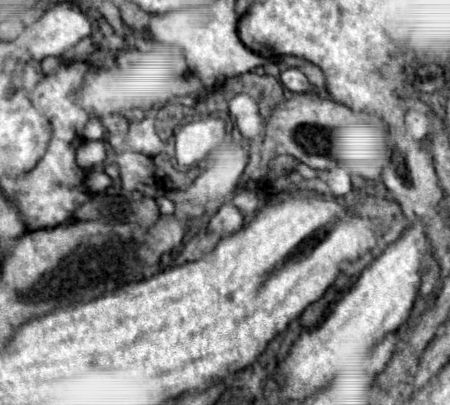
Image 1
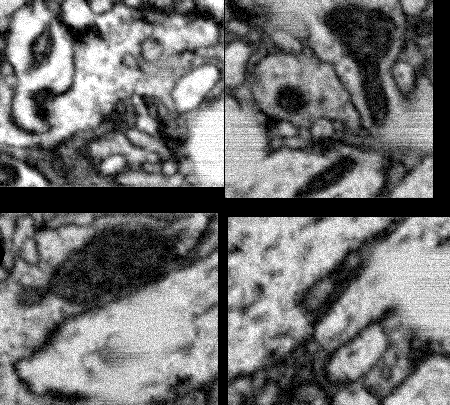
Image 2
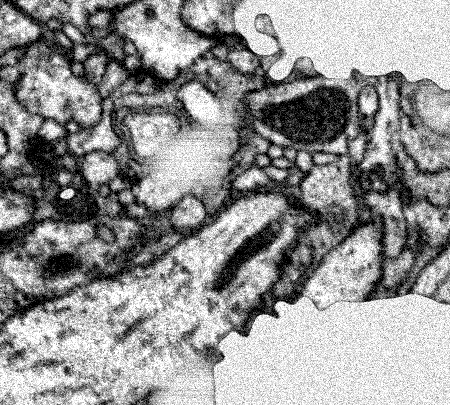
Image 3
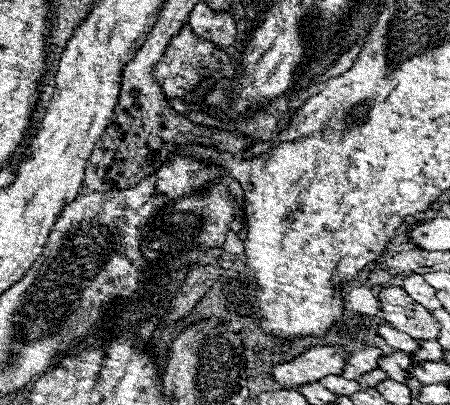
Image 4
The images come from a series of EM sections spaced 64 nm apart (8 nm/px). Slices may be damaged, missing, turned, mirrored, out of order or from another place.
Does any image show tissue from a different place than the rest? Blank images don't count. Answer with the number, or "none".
4

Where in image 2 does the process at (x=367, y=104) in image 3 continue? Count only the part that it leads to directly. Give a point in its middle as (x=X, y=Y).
(x=404, y=73)

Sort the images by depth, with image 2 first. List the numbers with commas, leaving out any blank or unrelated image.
2, 1, 3

